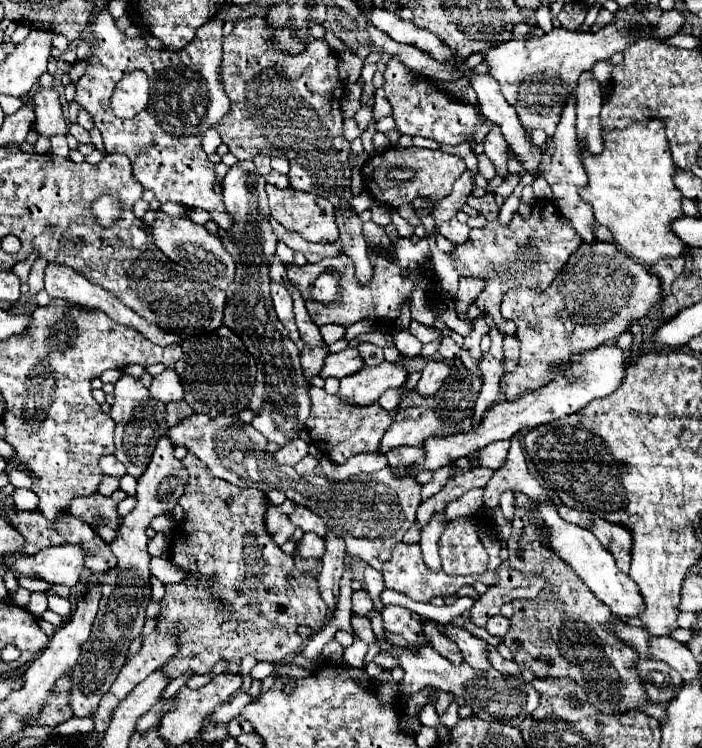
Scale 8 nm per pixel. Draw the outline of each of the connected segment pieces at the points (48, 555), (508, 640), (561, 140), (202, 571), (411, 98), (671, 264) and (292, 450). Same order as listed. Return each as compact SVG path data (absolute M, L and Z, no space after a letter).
M57 545L31 557L19 557L15 563L19 575L45 579L47 583L73 587L85 571L85 551L77 545Z
M515 493L515 519L513 519L513 533L507 541L509 551L509 565L511 569L517 569L521 573L535 573L543 575L547 579L545 589L535 599L517 599L513 601L513 617L511 617L511 631L505 635L505 645L513 653L513 661L519 669L531 669L535 677L571 677L577 685L581 685L587 691L589 703L597 707L599 713L605 715L621 715L629 711L645 711L645 707L651 703L649 695L645 693L645 683L641 681L641 675L637 673L637 661L639 653L623 643L613 633L613 611L599 601L589 587L573 573L571 567L563 565L561 559L547 549L547 543L541 543L543 533L539 533L539 519L535 513L529 513L531 499L523 493Z
M569 97L567 105L565 105L565 109L561 113L561 121L557 125L557 131L553 133L551 145L545 151L543 159L541 159L541 175L551 185L553 199L555 199L561 215L565 215L573 223L573 229L581 235L581 239L585 243L597 241L595 233L593 233L593 227L597 225L597 221L593 217L593 209L591 209L591 205L587 201L583 201L579 197L579 189L585 187L587 173L585 173L585 169L583 169L583 165L579 161L579 145L577 145L577 135L575 135L575 97Z
M187 453L183 457L183 465L189 471L185 493L179 497L185 517L179 529L171 533L169 561L177 569L185 571L185 579L181 583L165 585L167 593L159 603L161 613L155 625L155 633L177 637L179 649L159 669L159 673L165 673L167 681L173 681L187 673L209 673L219 661L227 663L229 673L241 673L241 659L245 655L253 655L257 661L291 659L301 647L297 627L307 625L317 631L327 619L327 605L319 595L317 577L311 573L301 573L293 561L293 555L285 555L273 537L269 537L269 531L265 529L269 499L263 491L241 489L213 477L195 453Z
M391 57L385 71L385 95L393 107L393 119L397 123L397 131L405 133L405 135L421 135L421 137L429 137L435 139L437 143L445 143L445 145L457 145L461 141L477 141L481 143L487 135L487 125L483 123L483 119L479 117L477 109L469 103L457 103L453 101L449 95L437 91L431 85L429 77L421 77L417 73L413 73L411 69L407 69L399 59Z
M665 257L661 261L657 261L655 265L649 267L649 271L657 277L661 277L661 289L663 289L663 297L667 297L671 293L671 285L673 281L683 273L683 257Z
M293 439L289 445L281 447L273 457L281 465L297 465L307 455L307 443L303 439Z

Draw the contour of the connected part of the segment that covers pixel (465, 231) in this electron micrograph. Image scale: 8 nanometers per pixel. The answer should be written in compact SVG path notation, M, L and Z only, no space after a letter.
M451 219L451 221L443 223L443 225L439 225L437 231L439 231L443 237L447 237L451 243L455 243L455 245L465 243L467 237L469 237L469 227L467 227L467 223L459 223L457 219Z

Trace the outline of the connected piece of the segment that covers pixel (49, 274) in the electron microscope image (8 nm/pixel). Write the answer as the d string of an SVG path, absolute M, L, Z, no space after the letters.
M47 265L47 269L45 269L45 291L47 291L49 297L53 297L53 299L65 299L65 301L71 301L71 303L75 303L75 305L79 305L79 307L85 307L85 309L99 309L99 311L107 313L113 321L137 329L141 335L145 335L149 341L153 341L153 343L157 343L157 345L163 345L163 347L165 347L165 345L171 345L171 343L175 343L175 341L179 339L175 333L167 333L167 331L163 331L159 325L153 325L153 323L141 319L137 313L133 313L129 307L125 307L117 297L113 297L113 295L107 293L105 289L101 289L99 285L87 281L87 279L81 277L77 271L69 269L69 267L65 267L65 265Z

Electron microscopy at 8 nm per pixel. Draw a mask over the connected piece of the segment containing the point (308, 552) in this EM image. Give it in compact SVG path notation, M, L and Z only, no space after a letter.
M305 533L295 549L295 555L305 557L305 559L311 559L311 557L321 559L323 553L325 553L325 541L315 533Z

